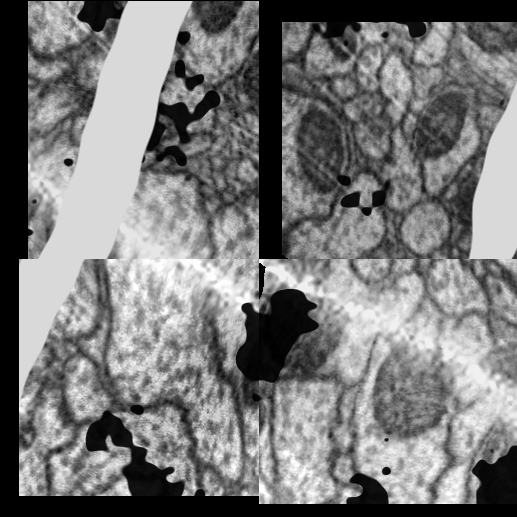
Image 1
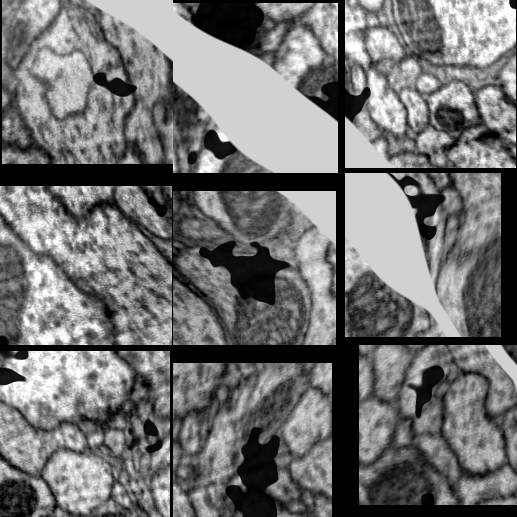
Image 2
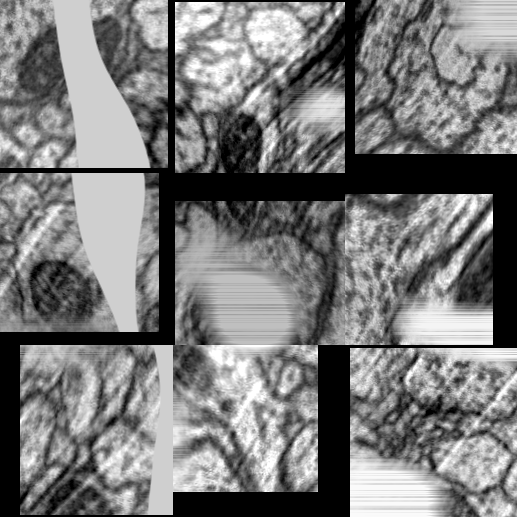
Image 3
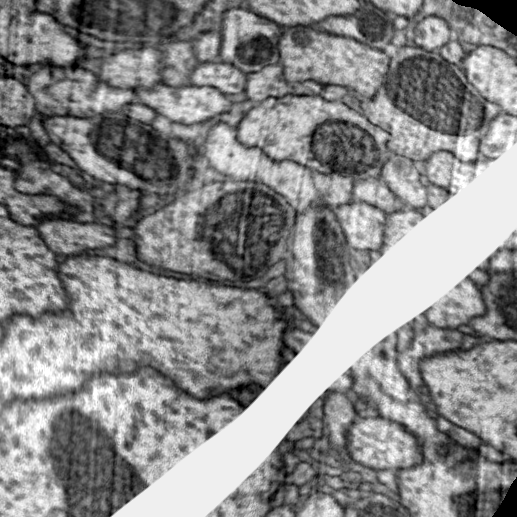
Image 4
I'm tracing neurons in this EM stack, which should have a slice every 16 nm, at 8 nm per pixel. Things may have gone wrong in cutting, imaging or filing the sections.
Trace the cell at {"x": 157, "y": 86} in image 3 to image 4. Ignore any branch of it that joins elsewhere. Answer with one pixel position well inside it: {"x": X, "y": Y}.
{"x": 131, "y": 68}

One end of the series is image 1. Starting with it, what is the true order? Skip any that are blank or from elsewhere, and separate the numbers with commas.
1, 2, 4, 3

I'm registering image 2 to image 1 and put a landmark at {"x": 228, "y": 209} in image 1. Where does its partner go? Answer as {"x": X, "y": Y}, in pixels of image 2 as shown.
{"x": 121, "y": 396}

